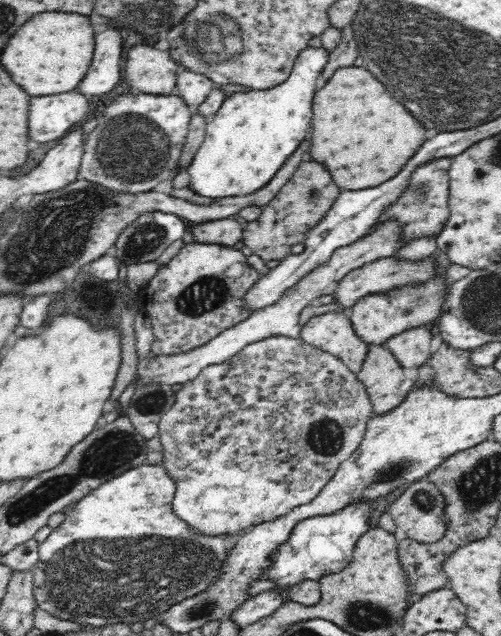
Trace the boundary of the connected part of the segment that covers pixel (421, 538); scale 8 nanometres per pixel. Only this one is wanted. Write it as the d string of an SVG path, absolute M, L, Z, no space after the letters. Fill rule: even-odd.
M419 480L410 484L392 504L386 508L397 527L404 530L409 539L420 543L440 541L448 529L448 520L444 515L446 505L443 493L431 481Z

